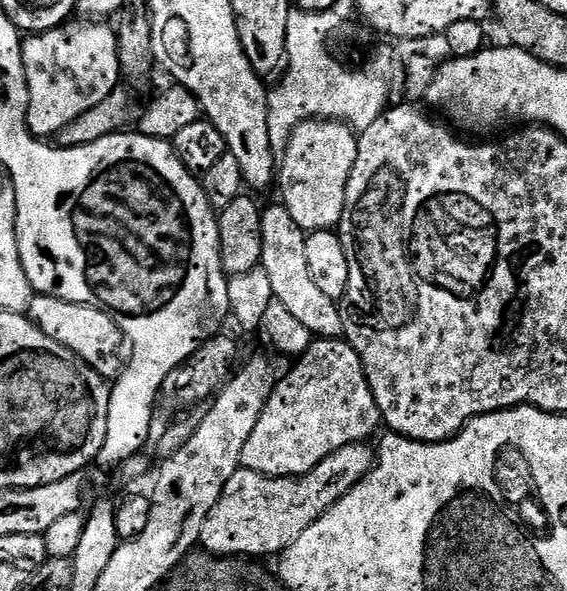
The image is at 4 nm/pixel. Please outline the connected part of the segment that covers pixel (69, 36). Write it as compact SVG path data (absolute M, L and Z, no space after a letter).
M66 22L59 28L34 32L21 41L21 57L29 87L25 122L38 138L53 138L87 110L99 106L122 83L117 33L105 22Z

